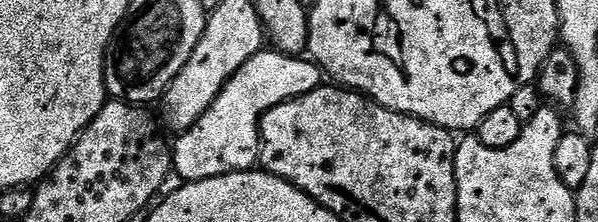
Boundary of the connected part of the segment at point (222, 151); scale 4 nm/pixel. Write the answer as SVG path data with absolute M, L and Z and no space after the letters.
M263 50L258 52L220 90L220 94L208 106L208 110L198 119L195 124L177 137L178 141L172 144L172 168L178 172L179 181L189 182L191 180L207 180L223 176L229 172L248 172L259 163L258 126L262 122L262 115L269 108L280 106L286 100L295 100L312 90L323 87L324 73L313 60L288 56L285 52L277 50Z

